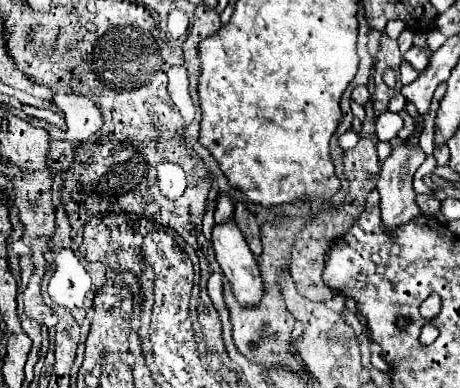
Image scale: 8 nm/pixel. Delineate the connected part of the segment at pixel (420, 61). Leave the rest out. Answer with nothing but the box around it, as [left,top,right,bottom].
[403,46,429,72]

